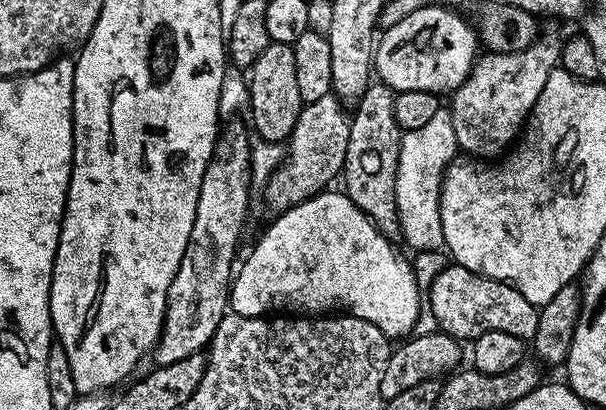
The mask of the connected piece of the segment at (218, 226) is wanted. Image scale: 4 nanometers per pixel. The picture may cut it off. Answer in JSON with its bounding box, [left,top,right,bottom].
[151,122,253,366]

